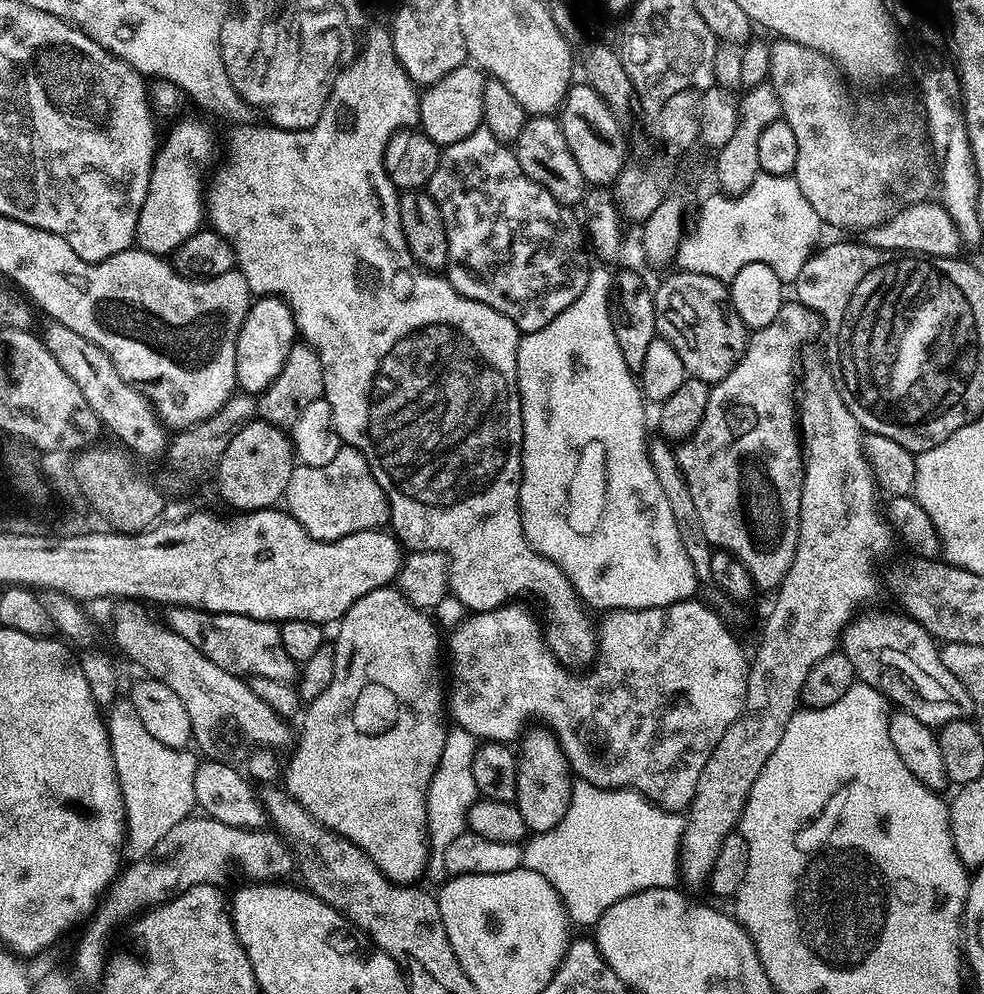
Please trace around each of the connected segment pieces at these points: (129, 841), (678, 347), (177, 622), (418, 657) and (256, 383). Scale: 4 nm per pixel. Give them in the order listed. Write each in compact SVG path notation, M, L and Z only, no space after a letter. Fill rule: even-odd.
M131 699L114 700L108 711L108 737L124 802L124 852L131 861L143 860L171 827L193 815L197 807L193 782L199 759L195 751L166 746L150 734Z
M677 272L669 273L670 276L653 291L656 333L674 347L674 352L682 359L683 368L688 376L706 381L711 386L726 378L730 370L741 360L745 354L745 346L748 345L750 330L742 322L742 318L738 317L738 312L732 304L731 291L725 281L697 272Z
M174 608L167 609L166 623L174 629L190 646L198 646L210 662L218 662L222 670L233 672L241 678L248 680L250 690L262 698L280 716L291 718L302 708L302 699L299 691L288 683L295 681L298 676L298 666L286 650L282 650L280 629L273 621L259 620L238 614L225 612L205 612L203 608ZM256 676L256 677L252 677Z
M389 586L387 588L379 588L378 590L370 590L370 594L366 594L362 598L358 598L358 602L354 602L354 606L350 606L350 610L346 610L346 614L341 616L338 621L338 627L340 629L336 632L336 638L334 638L334 645L336 647L336 657L334 658L334 676L332 681L326 688L322 691L322 694L318 694L316 697L310 700L310 703L303 709L302 717L304 716L304 725L300 728L300 741L296 744L296 753L289 758L288 764L286 760L286 767L282 772L282 784L283 787L289 792L294 799L296 799L300 805L308 813L311 814L314 819L317 820L319 824L323 824L326 828L331 828L332 831L337 832L340 836L344 836L351 842L354 846L361 848L367 856L372 859L372 861L378 866L378 870L381 874L388 880L392 880L395 884L406 884L409 886L415 885L416 880L419 876L423 877L428 871L428 865L430 863L430 849L428 847L428 815L426 814L426 798L428 797L428 787L432 781L432 775L434 770L438 766L438 762L442 758L442 750L446 746L448 741L449 729L444 728L444 720L446 724L446 688L445 685L440 685L440 656L442 660L442 636L440 640L441 629L438 627L437 621L433 619L431 615L423 608L415 608L409 600L404 597L402 593L399 592L395 587Z
M262 296L252 301L246 318L242 322L242 330L238 334L236 343L236 382L239 391L249 394L259 394L264 392L278 378L278 373L282 371L282 366L290 354L292 345L297 343L298 333L296 323L292 317L292 311L288 309L288 303L280 299L279 296Z

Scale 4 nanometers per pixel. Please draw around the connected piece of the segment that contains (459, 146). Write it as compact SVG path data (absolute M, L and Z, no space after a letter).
M481 126L472 136L463 138L460 142L454 142L441 151L438 166L434 166L434 174L426 186L426 191L434 198L438 210L442 214L442 222L446 226L447 280L454 286L454 290L458 290L458 294L462 294L474 302L482 302L486 306L498 310L498 314L506 314L506 318L510 318L510 322L514 322L514 326L519 328L521 333L542 330L542 326L546 326L554 318L558 318L558 314L562 314L562 310L566 310L570 306L570 302L574 302L574 298L578 298L578 294L582 294L582 290L586 290L590 271L589 253L586 251L586 232L582 224L576 221L576 216L572 213L575 211L567 204L559 204L548 190L538 186L530 178L526 178L526 174L522 174L522 166L518 166L515 151L507 144L499 144L488 128Z

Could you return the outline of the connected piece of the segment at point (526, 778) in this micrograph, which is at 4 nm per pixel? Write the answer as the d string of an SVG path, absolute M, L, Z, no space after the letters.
M547 726L529 727L519 737L516 757L516 809L526 818L526 826L533 832L545 832L566 814L572 797L574 773L568 764L566 754L560 749L558 738Z

